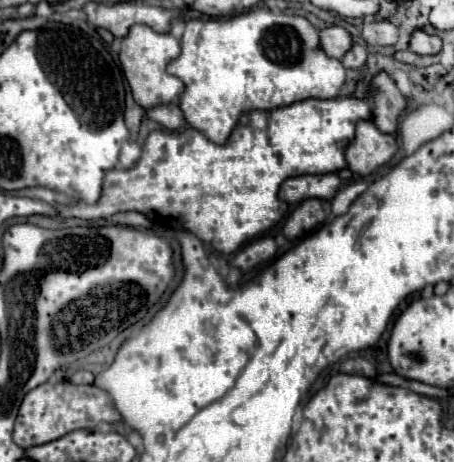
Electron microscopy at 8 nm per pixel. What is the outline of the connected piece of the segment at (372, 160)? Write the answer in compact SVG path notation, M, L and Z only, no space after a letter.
M359 121L355 139L345 149L347 165L353 173L369 175L387 163L397 151L397 135L381 133L371 121Z

